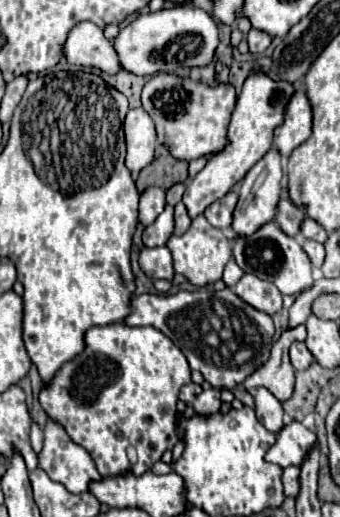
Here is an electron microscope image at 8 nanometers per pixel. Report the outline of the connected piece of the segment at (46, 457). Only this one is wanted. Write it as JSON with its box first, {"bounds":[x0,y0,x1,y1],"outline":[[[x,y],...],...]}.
{"bounds":[38,419,100,493],"outline":[[[48,419],[44,427],[44,447],[38,453],[38,465],[56,483],[62,483],[72,493],[88,491],[88,479],[100,479],[92,457],[84,447],[76,445],[64,427]]]}

